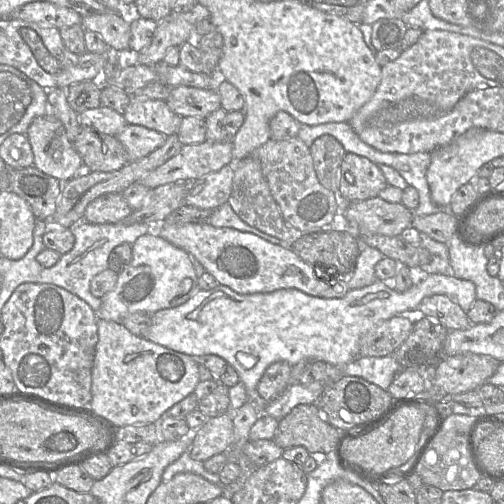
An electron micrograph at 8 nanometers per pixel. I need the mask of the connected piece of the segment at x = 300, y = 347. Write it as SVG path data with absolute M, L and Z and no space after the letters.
M429 274L429 276L424 279L423 281L419 282L418 284L414 285L412 283L412 286L405 292L398 292L394 288L390 287L389 285L383 283L380 280L377 280L371 285L357 288L357 289L351 289L348 290L345 296L342 298L320 298L315 296L307 295L297 289L280 289L276 290L270 293L255 293L255 294L239 294L232 289L230 289L227 286L224 285L217 285L215 288L210 290L199 290L194 296L192 296L189 300L187 300L185 303L174 307L174 308L167 308L159 310L153 314L151 314L151 326L147 333L145 333L145 339L159 344L161 346L164 346L166 348L175 350L180 353L187 354L191 357L199 357L203 355L217 355L221 358L223 358L229 365L231 365L235 371L237 372L240 381L245 385L248 400L236 411L232 413L233 418L233 430L234 430L234 444L231 447L231 450L235 450L234 455L230 456L229 462L236 462L240 468L241 468L241 474L240 476L231 484L224 487L224 494L233 495L237 491L239 491L252 471L256 468L253 467L253 465L250 463L249 459L243 455L240 452L240 448L249 441L249 431L255 421L258 419L261 413L261 407L265 407L265 401L263 401L260 396L257 393L257 385L263 376L265 370L269 365L276 361L286 361L291 365L294 365L298 363L299 361L309 361L309 362L315 362L315 361L322 361L325 363L328 363L330 365L334 365L335 367L344 367L352 360L361 357L359 356L359 350L360 350L360 339L371 329L377 327L385 320L393 317L393 316L407 316L410 318L410 315L412 315L413 310L417 309L419 307L420 302L423 298L427 296L442 294L448 296L452 301L457 302L459 306L467 313L467 311L471 308L476 298L476 288L473 282L469 280L459 279L455 276L451 276L448 274Z

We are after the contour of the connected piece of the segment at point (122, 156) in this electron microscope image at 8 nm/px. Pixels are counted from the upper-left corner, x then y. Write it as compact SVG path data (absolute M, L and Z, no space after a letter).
M81 127L73 146L83 160L85 171L111 172L128 163L125 148L118 138L92 127Z

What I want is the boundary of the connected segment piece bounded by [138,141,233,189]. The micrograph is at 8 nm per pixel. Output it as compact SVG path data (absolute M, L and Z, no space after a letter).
M232 141L209 142L200 144L183 145L180 152L167 160L164 164L143 176L138 182L150 189L172 182L186 182L197 180L204 175L216 172L232 163Z

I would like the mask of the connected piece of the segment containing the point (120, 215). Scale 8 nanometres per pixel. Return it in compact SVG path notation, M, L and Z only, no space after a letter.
M105 193L87 205L83 220L92 224L117 223L132 212L122 193Z

